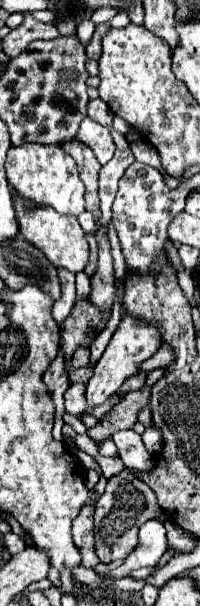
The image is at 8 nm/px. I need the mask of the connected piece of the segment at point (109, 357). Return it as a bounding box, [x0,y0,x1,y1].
[84,315,160,407]

